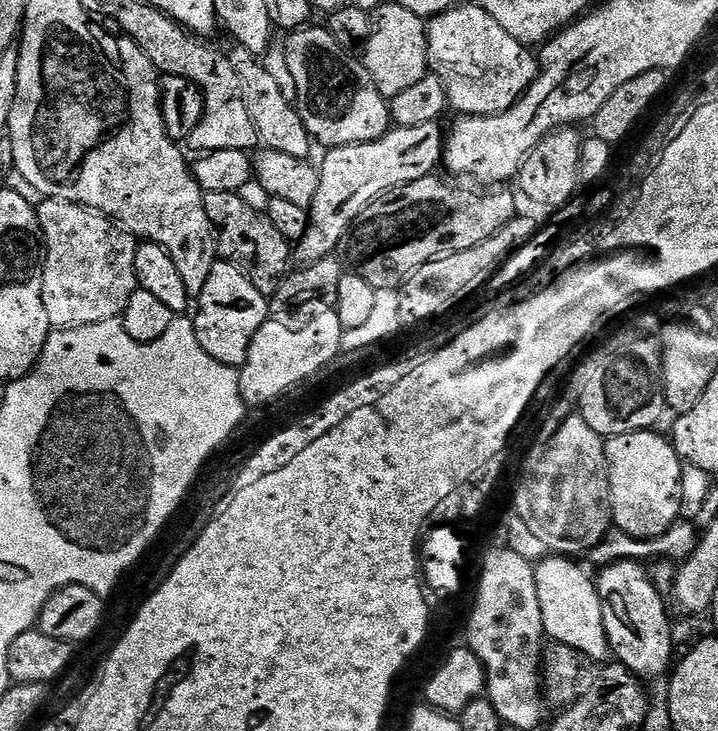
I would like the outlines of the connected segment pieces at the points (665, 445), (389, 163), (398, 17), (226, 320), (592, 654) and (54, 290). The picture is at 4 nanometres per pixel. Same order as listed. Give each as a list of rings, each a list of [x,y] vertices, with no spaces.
[[[655,430],[609,436],[604,440],[610,478],[612,523],[635,539],[653,539],[666,534],[680,517],[683,463],[671,439]]]
[[[439,123],[426,126],[410,126],[409,128],[393,127],[381,140],[371,140],[365,144],[347,144],[325,151],[324,161],[318,164],[320,181],[318,194],[314,194],[314,202],[308,209],[308,229],[306,234],[295,245],[294,256],[301,265],[312,264],[333,255],[339,249],[340,241],[348,232],[348,228],[362,214],[367,204],[375,202],[379,196],[403,184],[421,180],[433,175],[442,164],[444,155],[445,129]]]
[[[398,2],[381,3],[380,7],[375,9],[372,18],[372,33],[368,39],[368,45],[364,47],[362,53],[362,63],[364,69],[370,74],[376,89],[383,94],[385,100],[391,102],[402,90],[422,82],[422,78],[429,75],[430,65],[428,62],[428,29],[425,21],[418,14],[410,14],[406,6]]]
[[[227,262],[213,263],[210,278],[206,278],[206,286],[202,286],[202,294],[194,304],[194,323],[202,350],[219,364],[228,364],[237,370],[243,368],[254,334],[258,334],[260,327],[270,318],[268,304],[269,297],[262,295],[242,270]]]
[[[548,554],[535,565],[538,606],[542,606],[544,631],[549,641],[574,646],[574,650],[582,650],[582,654],[591,660],[604,662],[609,659],[610,649],[596,581],[572,560],[575,559],[564,554]]]
[[[41,199],[36,208],[36,220],[40,223],[42,237],[42,302],[46,306],[49,325],[59,330],[120,320],[126,310],[126,302],[130,302],[130,294],[134,294],[138,287],[134,270],[137,237],[115,220],[69,200]]]

